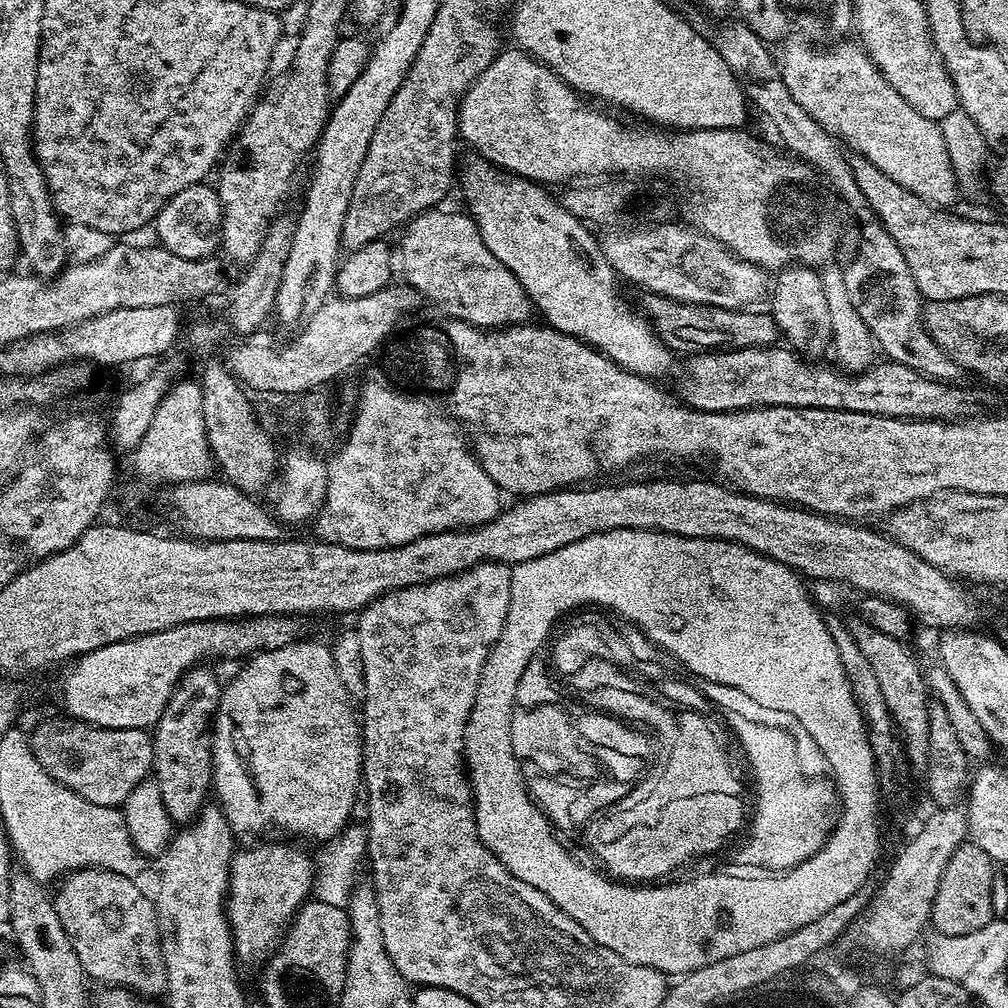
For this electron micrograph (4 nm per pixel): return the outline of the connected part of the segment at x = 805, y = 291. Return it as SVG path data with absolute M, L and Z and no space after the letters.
M792 265L781 269L775 277L770 301L770 314L775 318L785 341L799 354L810 360L818 360L832 341L832 323L821 273L804 265Z

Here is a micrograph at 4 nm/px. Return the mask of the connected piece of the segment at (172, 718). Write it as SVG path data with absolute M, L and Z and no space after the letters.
M208 666L191 669L172 691L162 718L154 726L152 772L173 825L191 824L209 799L212 788L212 737L221 691L222 680Z

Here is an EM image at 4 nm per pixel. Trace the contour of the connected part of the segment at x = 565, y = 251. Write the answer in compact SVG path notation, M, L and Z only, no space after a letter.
M484 158L474 160L473 164L465 166L464 173L462 168L458 176L459 183L460 180L464 183L464 200L469 208L467 211L476 221L482 242L490 246L490 254L494 254L494 258L498 258L498 262L502 262L502 266L506 266L514 278L518 278L535 311L541 312L548 319L545 320L547 327L583 340L635 376L657 378L670 371L674 359L672 349L660 341L660 335L652 329L647 316L637 309L636 313L620 293L621 281L610 262L606 262L599 239L595 235L592 237L593 229L585 221L570 214L570 210L566 210L557 197L555 200L548 193L551 191L545 185L527 180L525 176L514 176Z

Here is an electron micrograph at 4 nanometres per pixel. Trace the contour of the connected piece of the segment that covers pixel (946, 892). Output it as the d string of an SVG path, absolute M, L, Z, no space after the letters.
M965 842L954 850L950 862L946 862L946 870L942 870L942 878L938 882L938 894L934 894L931 927L942 936L961 936L974 934L974 930L982 930L982 926L991 924L992 883L996 868L994 862L977 844Z

